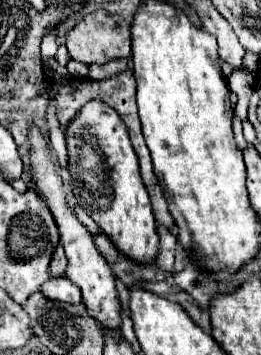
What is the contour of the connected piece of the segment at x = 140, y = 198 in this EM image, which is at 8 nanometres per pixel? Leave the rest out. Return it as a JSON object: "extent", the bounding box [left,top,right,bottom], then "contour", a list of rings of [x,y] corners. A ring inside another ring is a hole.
{"extent":[64,100,158,262],"contour":[[[88,100],[64,128],[64,134],[68,146],[70,190],[76,204],[102,228],[122,254],[136,262],[154,260],[158,252],[156,220],[150,196],[140,178],[136,152],[120,114],[102,100]]]}

